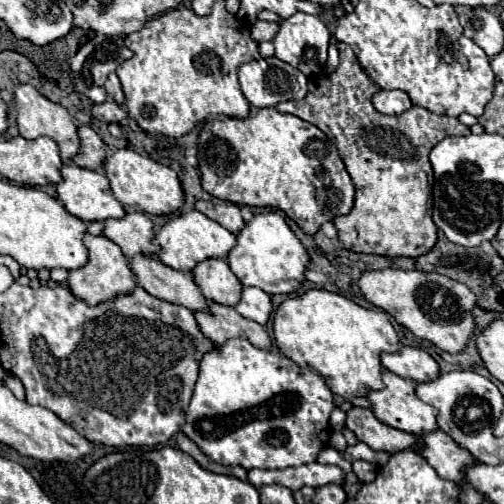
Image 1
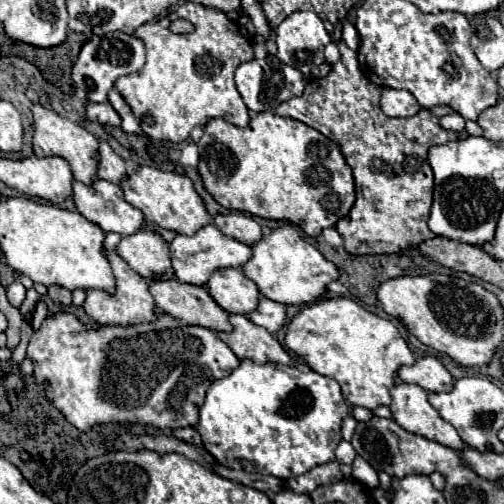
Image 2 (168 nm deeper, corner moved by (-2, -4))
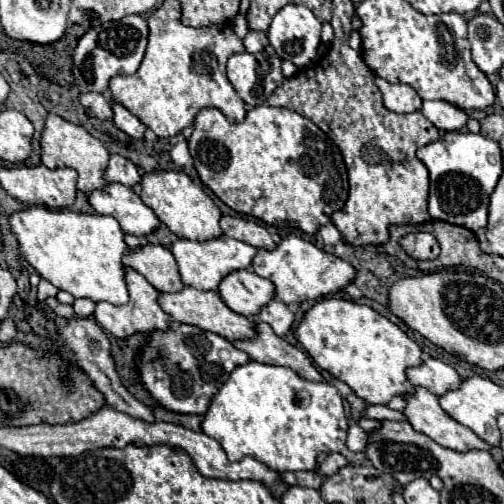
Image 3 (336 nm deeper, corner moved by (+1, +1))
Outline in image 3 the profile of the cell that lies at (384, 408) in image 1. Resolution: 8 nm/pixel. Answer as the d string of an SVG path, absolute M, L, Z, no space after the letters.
M416 386L412 394L406 398L404 416L414 430L420 430L422 434L430 436L440 446L452 448L456 452L468 452L474 448L490 450L490 446L484 440L480 440L470 428L452 420L440 408L438 396L434 396L422 386Z

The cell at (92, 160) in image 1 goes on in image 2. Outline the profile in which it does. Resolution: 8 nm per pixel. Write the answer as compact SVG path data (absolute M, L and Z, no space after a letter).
M101 141L101 147L99 147L99 171L97 171L97 177L99 179L105 179L105 181L111 181L115 185L119 185L125 177L127 177L127 169L125 169L125 161L109 147L109 143Z

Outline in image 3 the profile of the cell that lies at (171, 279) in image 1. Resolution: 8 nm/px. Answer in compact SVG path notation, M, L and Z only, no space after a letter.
M184 286L180 292L162 292L158 296L158 304L160 308L170 314L176 322L184 322L184 324L192 324L198 326L202 330L214 332L224 336L226 340L236 340L236 338L252 338L254 336L254 322L242 314L236 314L234 310L230 310L222 298L218 296L218 292L214 290L198 290L194 286Z

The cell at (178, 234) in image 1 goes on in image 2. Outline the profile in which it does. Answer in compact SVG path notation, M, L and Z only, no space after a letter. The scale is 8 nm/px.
M205 225L203 229L199 229L195 235L187 237L187 235L177 235L171 245L169 245L169 257L173 261L173 269L175 269L175 277L181 283L189 283L189 285L207 285L209 277L217 271L217 269L225 269L225 267L243 267L249 259L251 259L251 247L235 241L227 235L223 235L215 225Z

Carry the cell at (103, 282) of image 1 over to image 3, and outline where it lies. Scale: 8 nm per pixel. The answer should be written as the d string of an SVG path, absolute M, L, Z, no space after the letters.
M124 268L124 282L128 286L130 292L130 300L124 306L112 306L108 302L98 302L96 310L94 310L94 320L110 334L114 334L116 338L126 338L134 332L144 332L148 334L154 328L168 328L170 326L170 316L158 306L158 290L136 270L132 268Z

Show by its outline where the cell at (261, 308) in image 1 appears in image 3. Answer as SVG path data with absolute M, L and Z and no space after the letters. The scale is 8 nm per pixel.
M270 300L256 316L258 320L266 322L272 326L272 330L278 334L278 336L284 336L290 328L292 328L292 322L294 322L294 314L290 312L290 308L280 302L280 300Z

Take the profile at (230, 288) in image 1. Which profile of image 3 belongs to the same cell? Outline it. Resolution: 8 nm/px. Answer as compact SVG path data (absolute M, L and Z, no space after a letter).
M234 270L222 278L218 294L230 310L252 318L274 298L274 284L250 270Z

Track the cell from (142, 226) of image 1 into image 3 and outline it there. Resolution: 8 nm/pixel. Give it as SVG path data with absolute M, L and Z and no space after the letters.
M144 244L136 250L128 250L128 254L124 254L124 264L140 272L160 292L184 288L172 252L160 244Z

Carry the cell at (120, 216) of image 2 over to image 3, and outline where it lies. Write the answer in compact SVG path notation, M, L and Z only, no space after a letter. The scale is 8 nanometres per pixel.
M108 184L102 190L94 190L88 196L88 204L98 214L108 214L118 220L122 232L134 236L146 236L160 226L156 214L142 204L142 200L122 184Z

